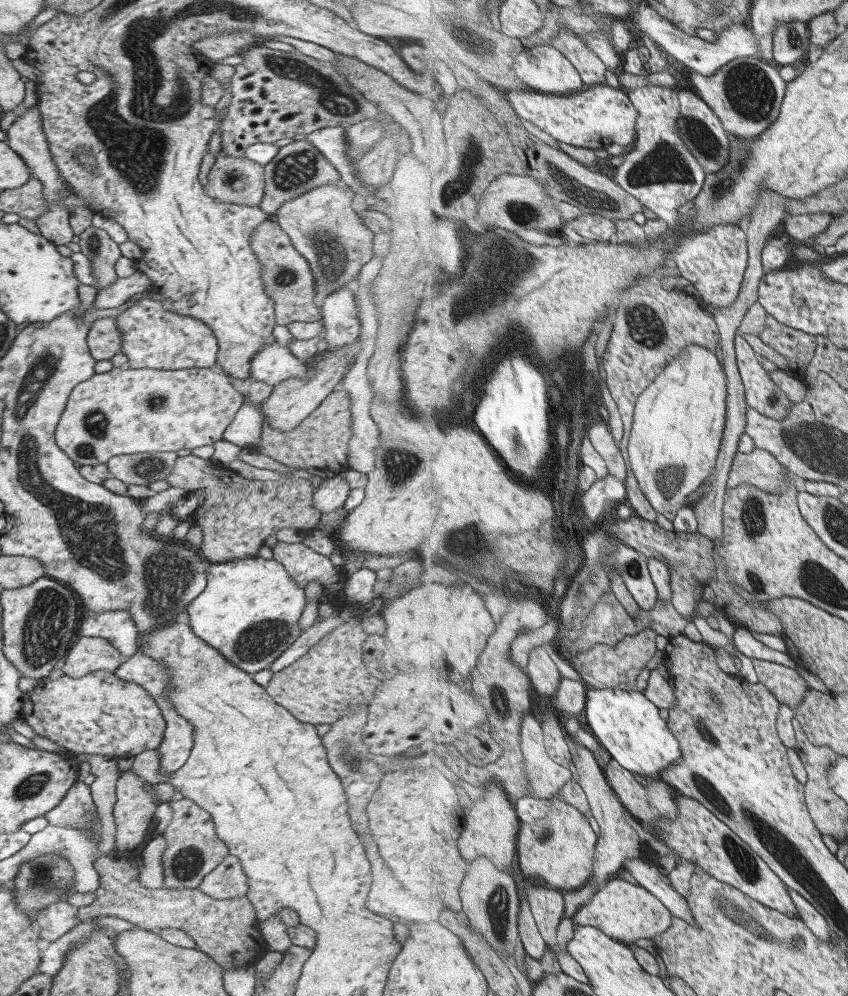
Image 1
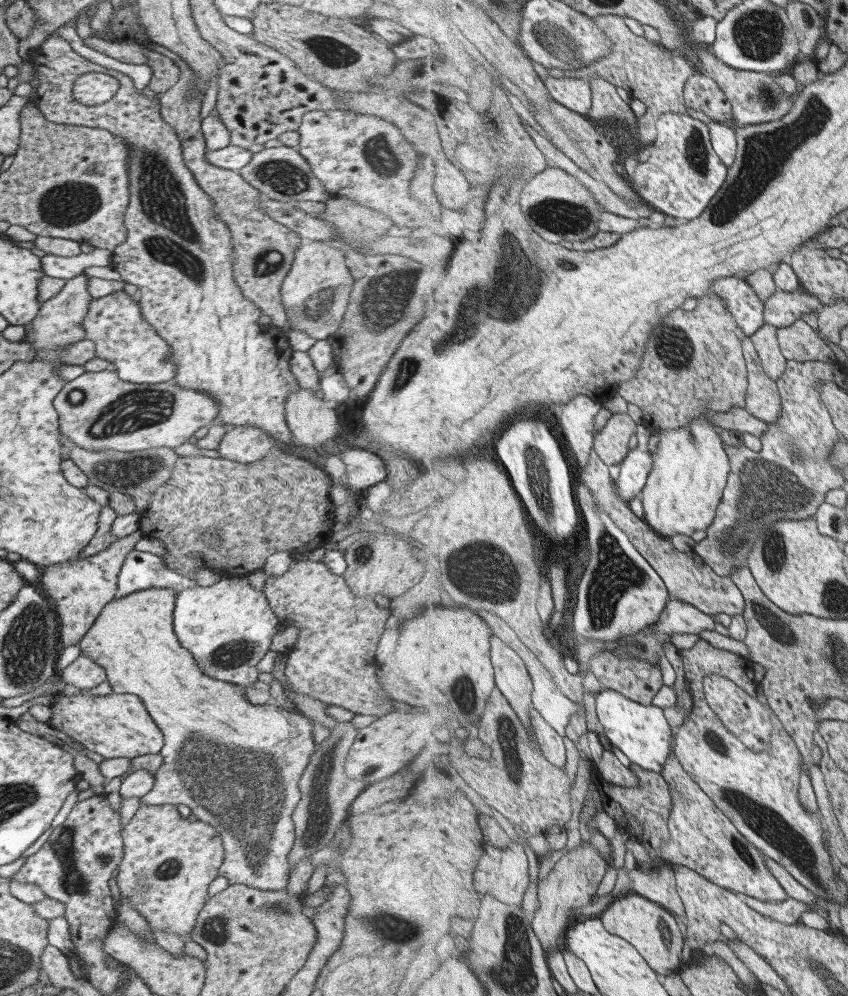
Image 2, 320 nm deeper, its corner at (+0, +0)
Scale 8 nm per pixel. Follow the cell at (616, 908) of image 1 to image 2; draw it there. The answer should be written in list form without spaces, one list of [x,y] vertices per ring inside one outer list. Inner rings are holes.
[[[633,892],[617,899],[601,914],[608,932],[628,940],[648,960],[654,971],[664,976],[671,976],[682,970],[683,946],[686,940],[681,938],[681,930],[673,914],[669,914],[663,905]]]

